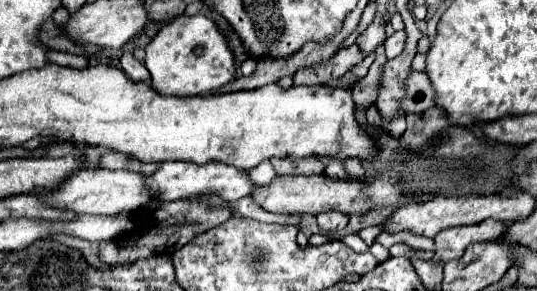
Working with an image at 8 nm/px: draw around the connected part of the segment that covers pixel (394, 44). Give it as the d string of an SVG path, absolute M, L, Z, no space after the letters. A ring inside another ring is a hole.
M398 31L392 37L388 37L386 39L386 57L394 59L396 55L400 55L404 49L404 41L406 41L406 31Z

